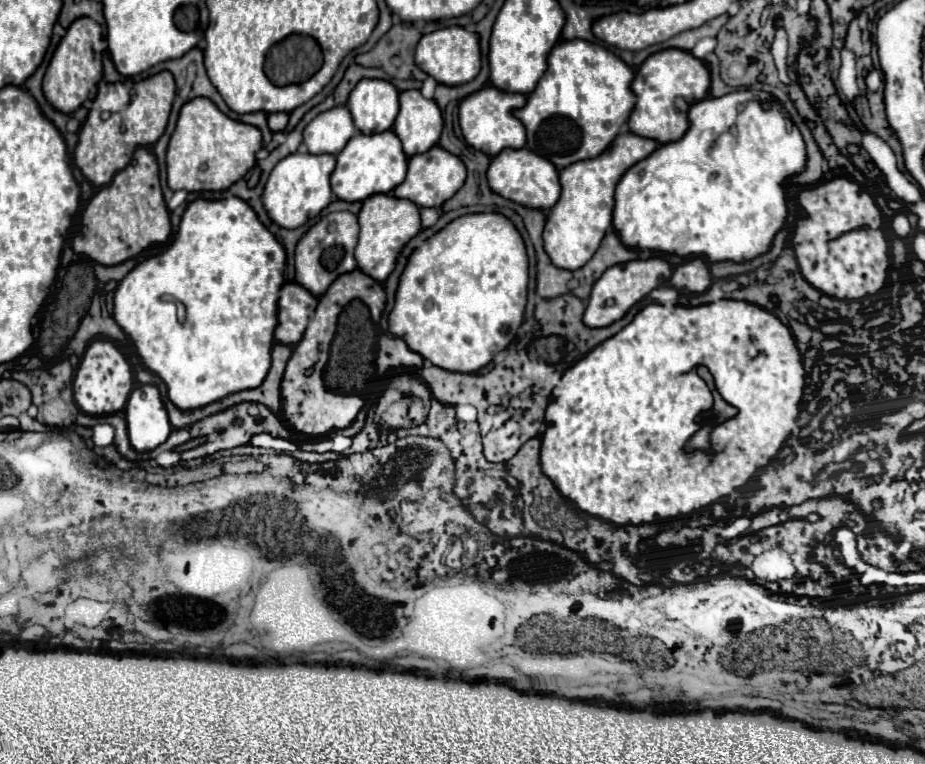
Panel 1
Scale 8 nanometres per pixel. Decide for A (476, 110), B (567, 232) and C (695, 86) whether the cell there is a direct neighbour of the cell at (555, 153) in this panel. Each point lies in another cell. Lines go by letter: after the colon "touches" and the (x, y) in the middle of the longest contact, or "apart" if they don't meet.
A: touches (521, 121)
B: touches (592, 157)
C: touches (634, 94)

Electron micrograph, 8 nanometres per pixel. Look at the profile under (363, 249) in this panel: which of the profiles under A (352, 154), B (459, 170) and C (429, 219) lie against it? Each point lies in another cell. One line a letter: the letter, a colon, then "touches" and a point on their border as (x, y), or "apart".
A: touches (375, 194)
B: touches (405, 199)
C: touches (420, 218)

